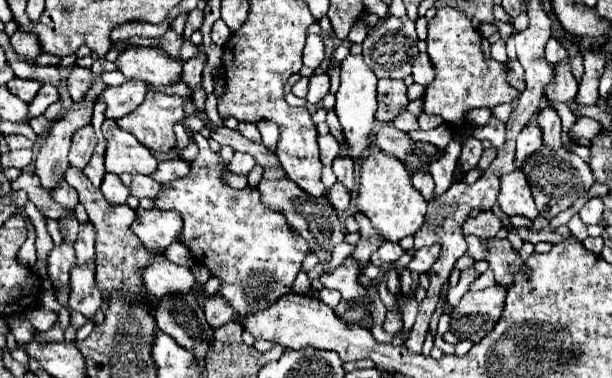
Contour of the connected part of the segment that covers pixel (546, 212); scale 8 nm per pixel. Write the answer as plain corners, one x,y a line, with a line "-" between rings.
544,148
544,152
536,152
536,154
528,156
522,172
526,174
526,180
532,188
532,192
536,194
534,202
536,202
536,208
538,208
538,216
534,220
534,226
532,226
534,230
542,228
542,226
548,226
550,220
558,212
568,210
576,202
576,198
580,194
586,194
594,184
594,176
592,176
590,166
580,156
576,156
574,152
570,152
566,148
560,148
560,150

